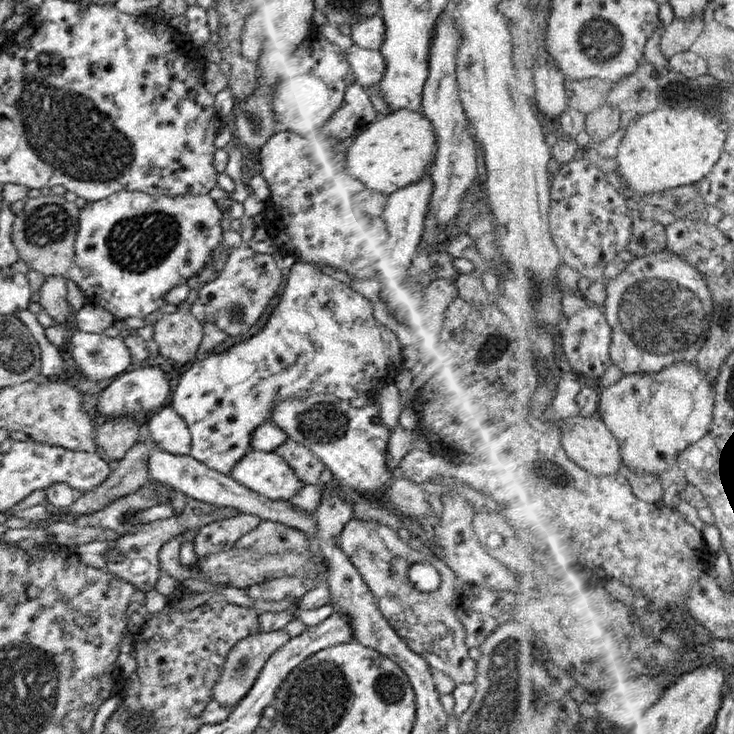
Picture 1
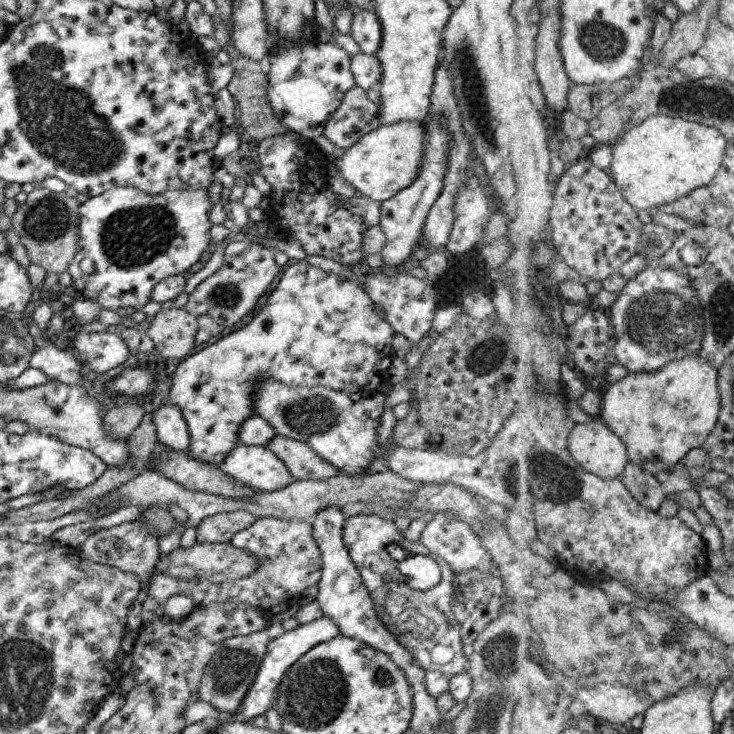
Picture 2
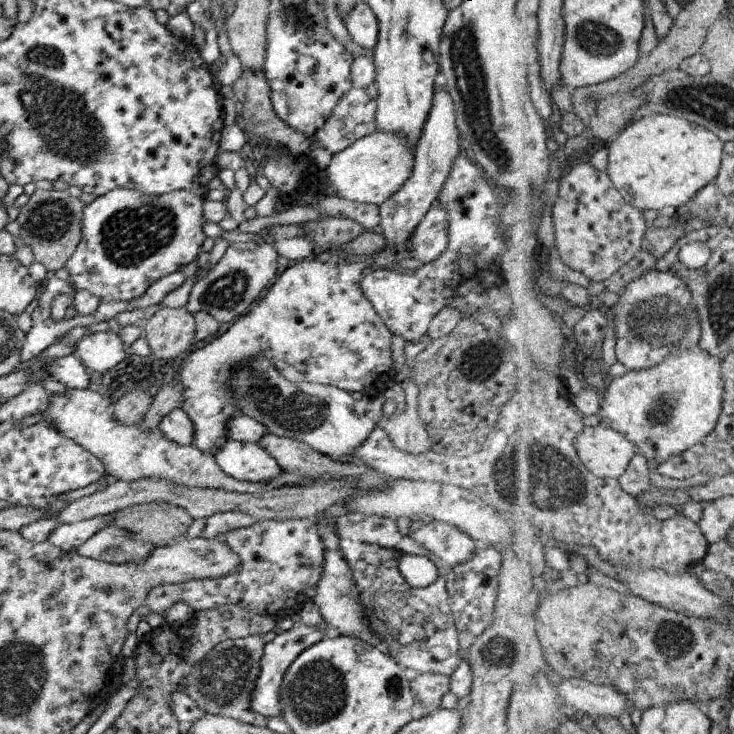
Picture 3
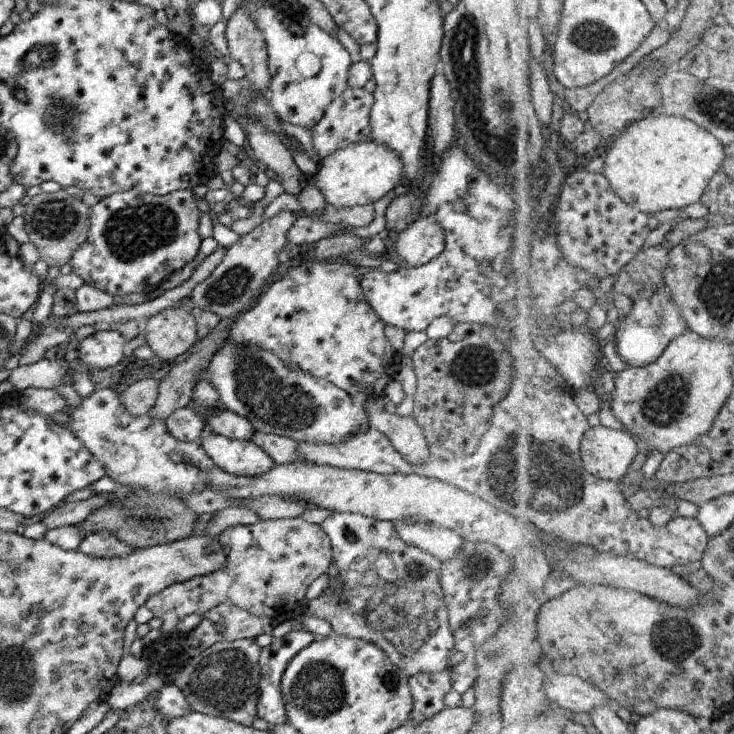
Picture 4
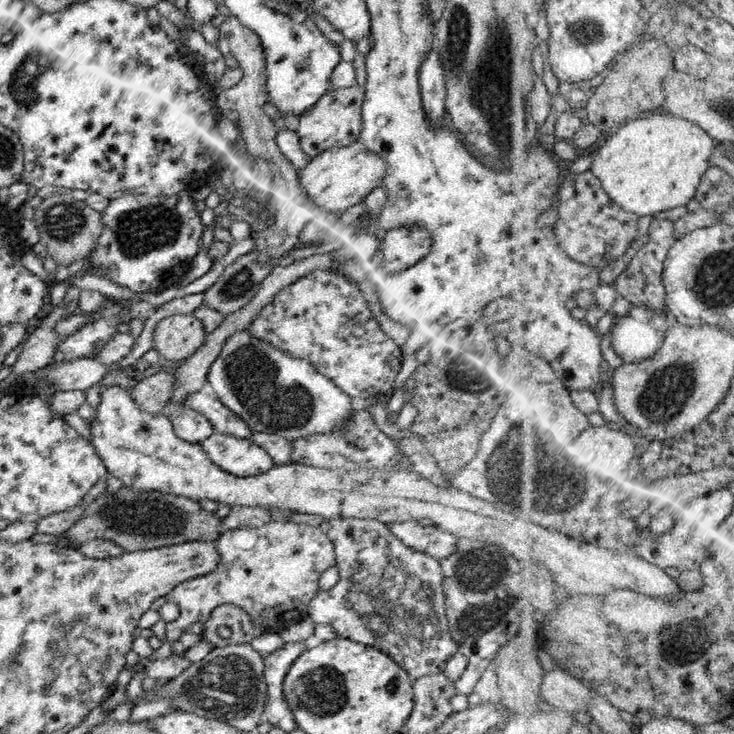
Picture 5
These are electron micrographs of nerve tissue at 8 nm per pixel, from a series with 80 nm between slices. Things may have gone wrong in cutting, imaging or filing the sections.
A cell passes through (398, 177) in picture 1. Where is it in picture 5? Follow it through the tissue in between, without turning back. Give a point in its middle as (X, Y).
(337, 179)

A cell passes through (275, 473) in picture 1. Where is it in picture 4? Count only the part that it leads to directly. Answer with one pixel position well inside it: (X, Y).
(240, 458)

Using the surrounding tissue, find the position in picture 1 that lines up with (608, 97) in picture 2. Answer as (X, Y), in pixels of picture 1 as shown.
(606, 93)

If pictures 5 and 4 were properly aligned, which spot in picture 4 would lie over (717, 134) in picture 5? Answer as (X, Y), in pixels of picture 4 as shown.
(721, 137)

